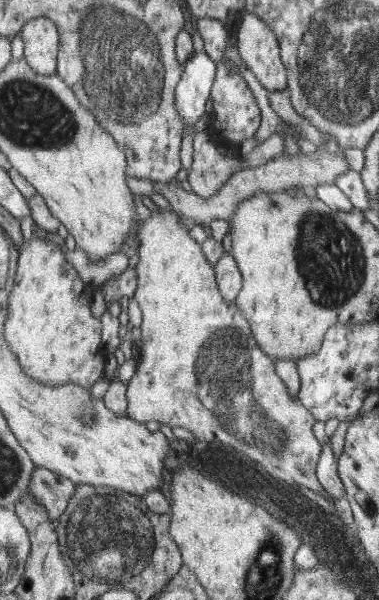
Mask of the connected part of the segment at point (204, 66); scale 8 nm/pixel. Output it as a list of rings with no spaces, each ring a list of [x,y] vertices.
[[[204,51],[194,52],[185,64],[185,75],[177,89],[177,108],[186,128],[195,131],[195,123],[209,109],[217,65]]]

